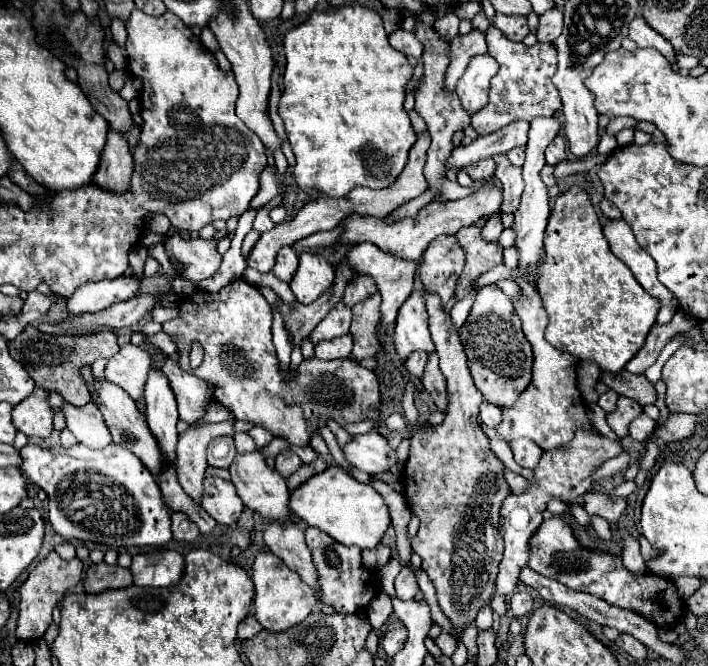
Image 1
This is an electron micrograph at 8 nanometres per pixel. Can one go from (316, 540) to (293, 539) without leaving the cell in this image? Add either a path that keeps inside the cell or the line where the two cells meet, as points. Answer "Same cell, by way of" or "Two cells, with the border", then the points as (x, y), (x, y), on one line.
Two cells, with the border (304, 528), (304, 537), (316, 566), (316, 573), (319, 573), (322, 604)

